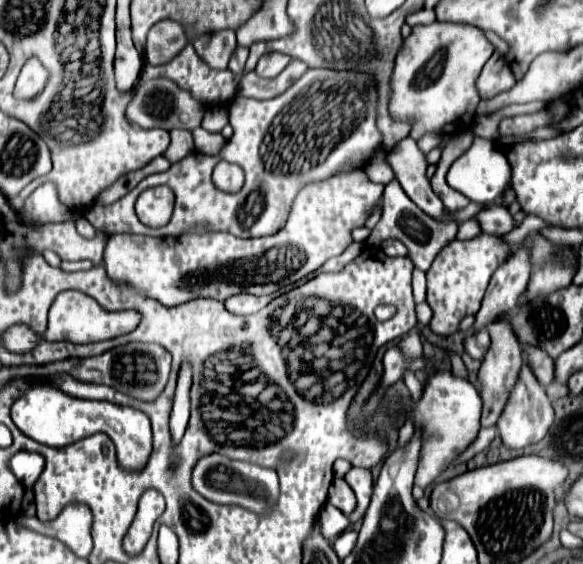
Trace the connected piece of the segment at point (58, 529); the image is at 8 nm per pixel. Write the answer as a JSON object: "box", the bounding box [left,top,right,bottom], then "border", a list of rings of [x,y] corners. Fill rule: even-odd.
{"box":[16,503,92,545],"border":[[[68,503],[62,513],[52,519],[52,523],[42,523],[38,517],[24,515],[20,515],[16,521],[32,531],[54,537],[64,545],[92,545],[92,515],[90,507],[86,507],[84,503]]]}

